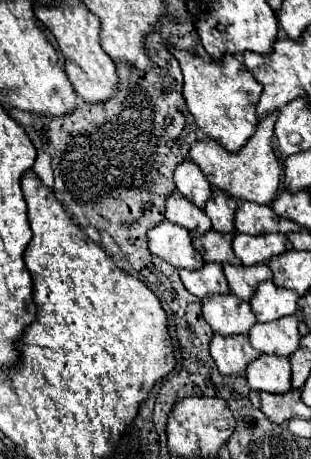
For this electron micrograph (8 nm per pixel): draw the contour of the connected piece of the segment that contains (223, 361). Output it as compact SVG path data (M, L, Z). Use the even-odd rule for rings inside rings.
M214 334L210 342L210 354L220 370L220 374L244 374L248 362L260 356L256 348L250 346L246 334L236 336L220 336Z

